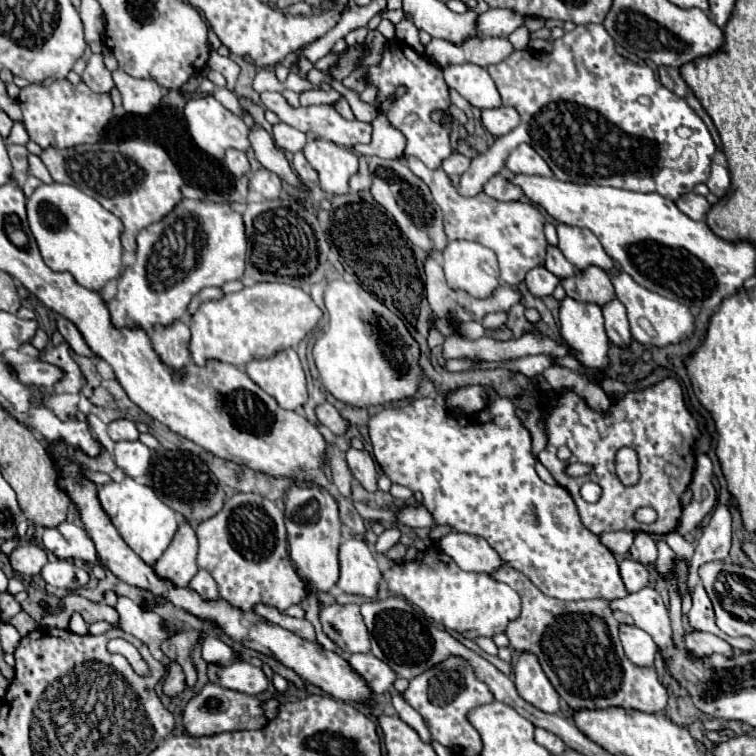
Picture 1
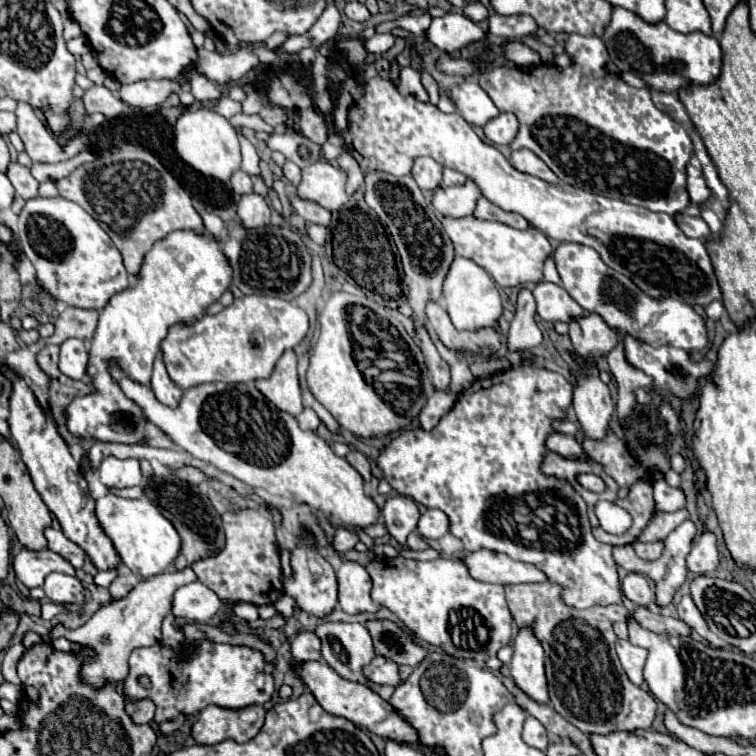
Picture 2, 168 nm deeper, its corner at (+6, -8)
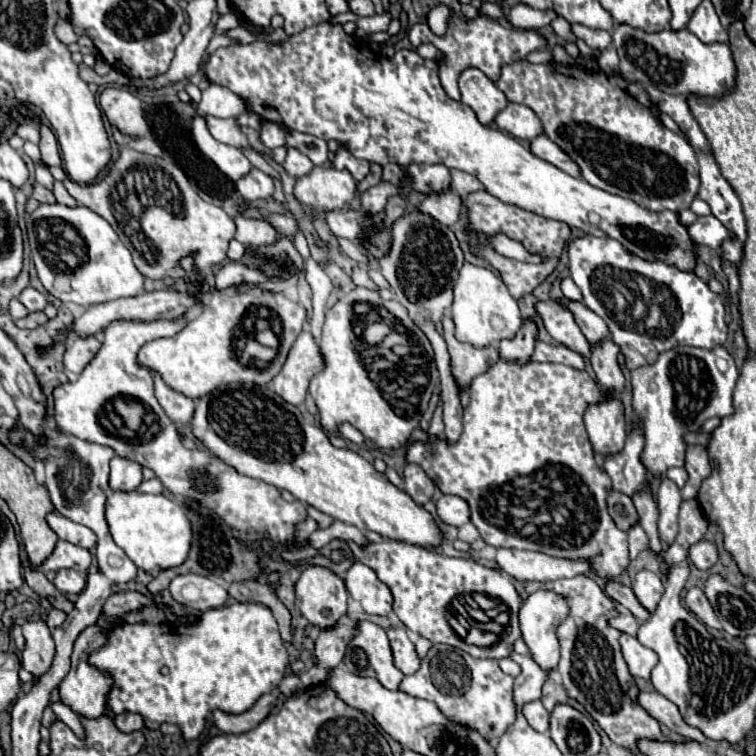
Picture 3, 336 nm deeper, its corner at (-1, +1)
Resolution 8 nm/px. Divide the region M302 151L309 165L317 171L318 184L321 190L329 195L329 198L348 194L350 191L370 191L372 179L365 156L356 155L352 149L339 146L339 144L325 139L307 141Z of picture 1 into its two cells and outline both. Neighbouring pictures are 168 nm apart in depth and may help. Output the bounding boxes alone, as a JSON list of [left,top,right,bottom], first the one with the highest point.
[[302,139,358,198],[349,155,372,191]]

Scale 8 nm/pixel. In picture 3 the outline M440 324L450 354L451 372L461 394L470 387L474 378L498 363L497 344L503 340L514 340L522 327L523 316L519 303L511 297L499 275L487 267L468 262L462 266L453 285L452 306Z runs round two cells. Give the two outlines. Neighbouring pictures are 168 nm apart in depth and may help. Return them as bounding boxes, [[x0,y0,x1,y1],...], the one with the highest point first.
[[449,262,523,348],[440,314,500,394]]

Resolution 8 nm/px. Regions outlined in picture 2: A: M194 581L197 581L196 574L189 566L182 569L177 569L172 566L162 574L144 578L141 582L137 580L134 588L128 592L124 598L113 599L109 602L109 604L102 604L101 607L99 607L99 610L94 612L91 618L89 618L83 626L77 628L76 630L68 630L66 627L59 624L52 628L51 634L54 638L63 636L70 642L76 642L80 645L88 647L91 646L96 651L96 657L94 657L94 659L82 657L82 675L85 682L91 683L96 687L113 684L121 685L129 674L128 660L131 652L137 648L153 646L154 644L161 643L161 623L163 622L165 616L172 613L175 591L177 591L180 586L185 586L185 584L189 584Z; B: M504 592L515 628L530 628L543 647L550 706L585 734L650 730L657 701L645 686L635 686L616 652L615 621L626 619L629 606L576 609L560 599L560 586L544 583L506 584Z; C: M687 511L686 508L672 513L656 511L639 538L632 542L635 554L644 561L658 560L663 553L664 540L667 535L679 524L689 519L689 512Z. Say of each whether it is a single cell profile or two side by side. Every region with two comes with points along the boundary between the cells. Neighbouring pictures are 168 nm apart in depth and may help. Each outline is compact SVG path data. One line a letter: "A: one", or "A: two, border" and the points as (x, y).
A: one
B: one
C: two, border (637, 540), (643, 542), (661, 541), (663, 543)

